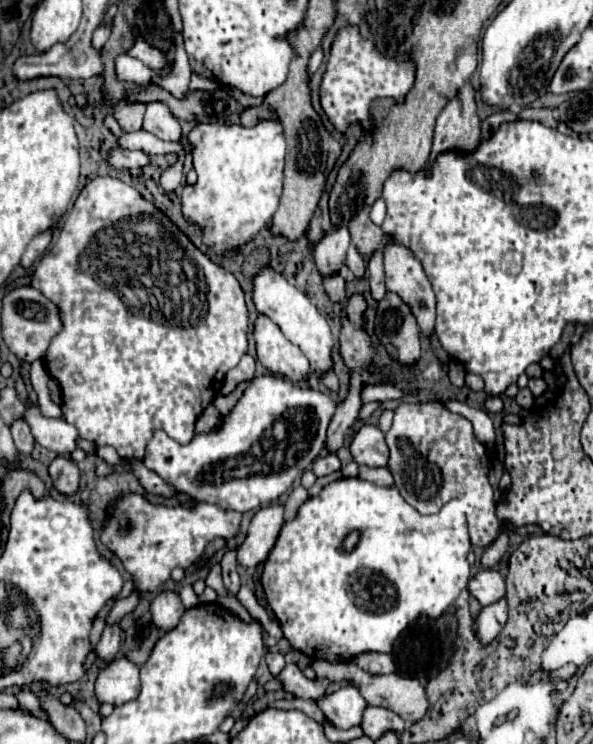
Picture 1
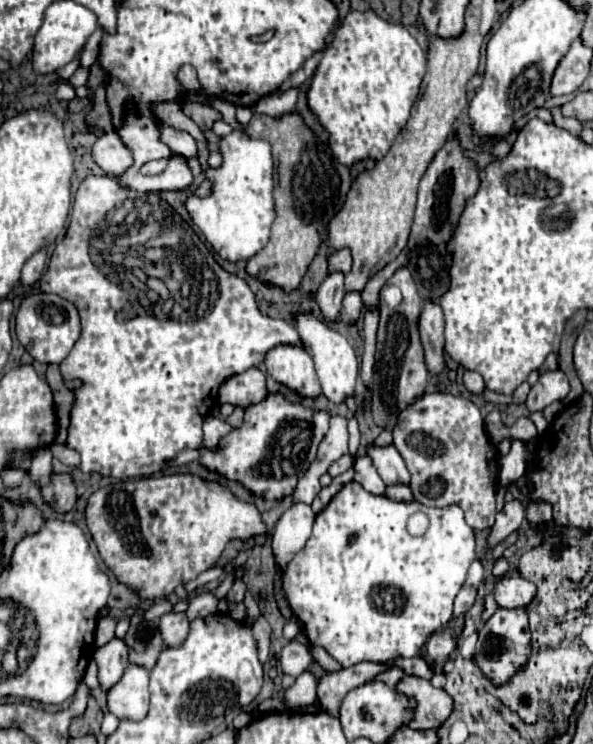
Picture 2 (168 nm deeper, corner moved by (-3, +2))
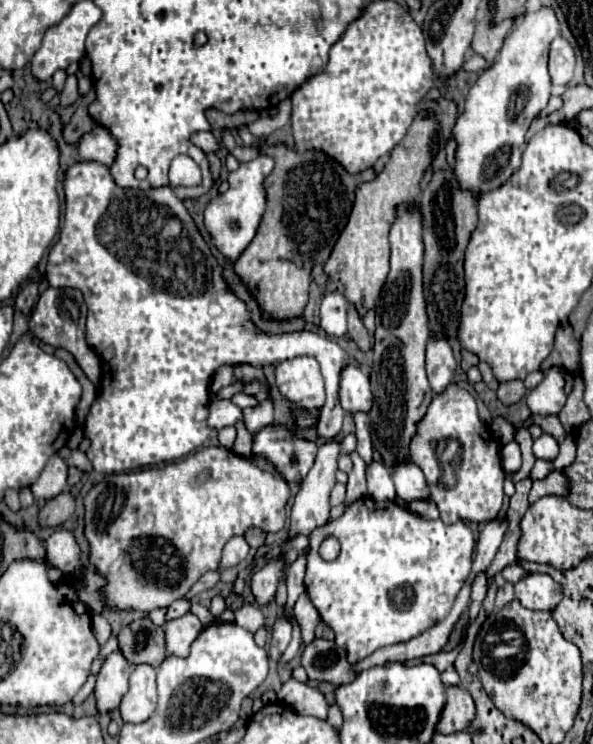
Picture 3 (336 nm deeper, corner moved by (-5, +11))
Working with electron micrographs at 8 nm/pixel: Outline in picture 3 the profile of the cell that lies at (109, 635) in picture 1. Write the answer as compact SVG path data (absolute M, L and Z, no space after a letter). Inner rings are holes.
M114 651L104 661L96 681L96 689L94 689L98 713L110 713L118 709L122 697L128 691L130 673L132 673L132 665L124 661L124 655L120 651Z

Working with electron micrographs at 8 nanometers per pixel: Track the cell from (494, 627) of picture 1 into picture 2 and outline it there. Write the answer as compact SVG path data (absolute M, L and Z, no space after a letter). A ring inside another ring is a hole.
M498 608L480 630L474 660L494 684L502 684L510 680L510 674L514 674L514 670L524 666L530 652L528 644L530 644L530 632L528 632L526 610L524 608L510 608L510 610Z

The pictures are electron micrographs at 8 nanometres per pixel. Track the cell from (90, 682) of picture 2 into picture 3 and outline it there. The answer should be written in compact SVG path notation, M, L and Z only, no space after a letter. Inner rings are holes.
M90 675L88 677L88 681L86 681L86 685L76 693L76 697L72 699L72 705L82 705L84 701L86 701L86 697L94 691L94 681L96 681L96 677L94 675Z

